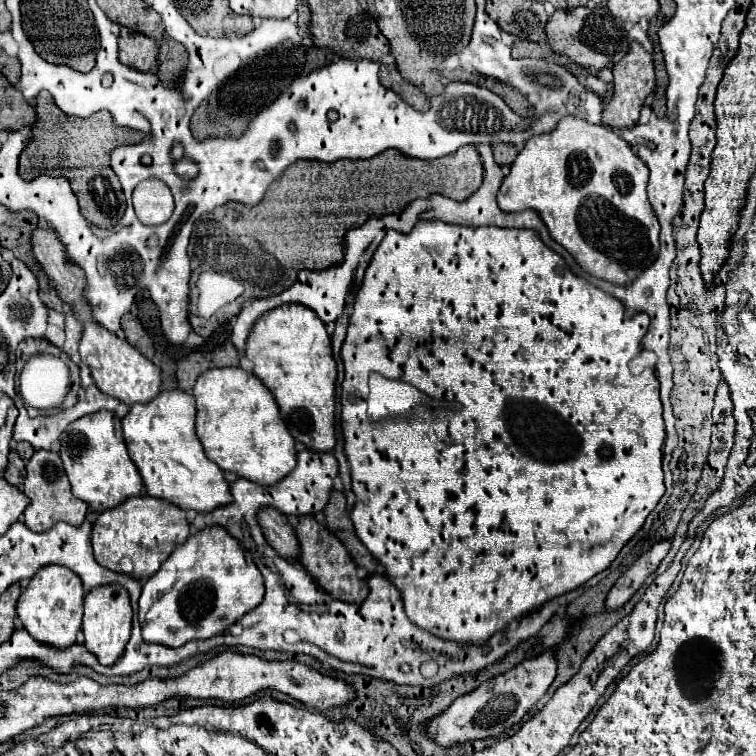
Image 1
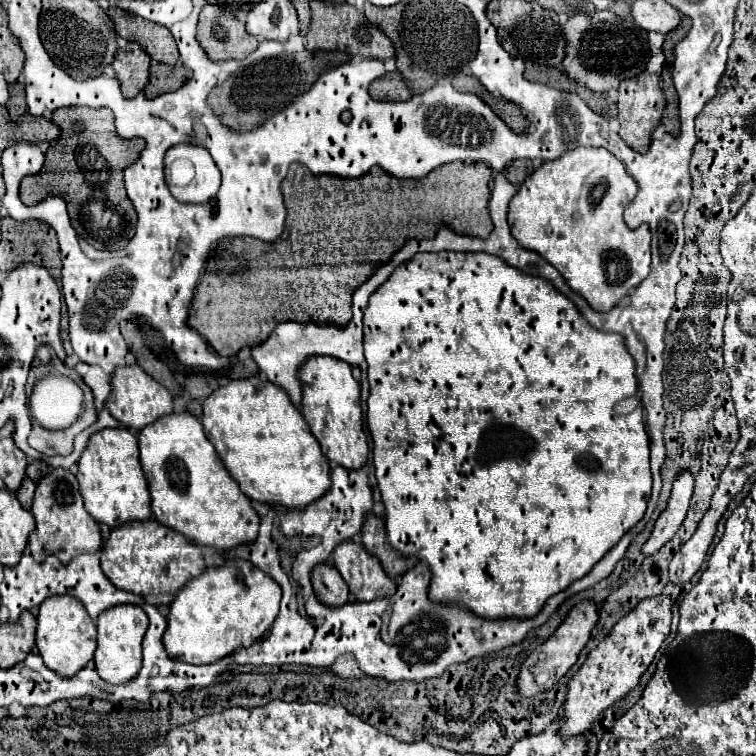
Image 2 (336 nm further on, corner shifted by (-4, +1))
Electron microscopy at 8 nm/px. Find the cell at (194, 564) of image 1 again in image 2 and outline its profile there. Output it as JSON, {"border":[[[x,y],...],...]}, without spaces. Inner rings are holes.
{"border":[[[227,560],[221,568],[207,568],[177,592],[169,608],[165,648],[173,660],[195,666],[213,664],[263,638],[279,614],[279,602],[279,584],[247,560]]]}

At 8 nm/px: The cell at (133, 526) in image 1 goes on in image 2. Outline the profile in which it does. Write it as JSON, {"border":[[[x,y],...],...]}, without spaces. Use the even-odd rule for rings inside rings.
{"border":[[[147,520],[111,530],[111,536],[101,550],[101,568],[119,590],[137,594],[153,606],[169,606],[175,600],[175,594],[191,578],[203,574],[205,562],[199,544],[189,542],[157,520]]]}

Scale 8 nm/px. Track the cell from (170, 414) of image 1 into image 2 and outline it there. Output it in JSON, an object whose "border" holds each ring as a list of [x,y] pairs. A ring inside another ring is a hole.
{"border":[[[189,412],[169,414],[139,432],[141,466],[149,482],[155,520],[191,542],[227,552],[251,544],[259,532],[259,516],[251,500],[227,472],[201,422]]]}

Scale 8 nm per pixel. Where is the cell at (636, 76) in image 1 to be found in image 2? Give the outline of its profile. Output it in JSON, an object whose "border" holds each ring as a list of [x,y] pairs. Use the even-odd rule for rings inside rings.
{"border":[[[643,72],[631,80],[621,82],[617,108],[619,108],[619,122],[621,122],[619,136],[623,138],[623,142],[629,148],[645,154],[651,144],[651,132],[655,130],[655,126],[659,126],[663,110],[665,110],[665,96],[661,90],[661,78],[657,78],[657,74]]]}

